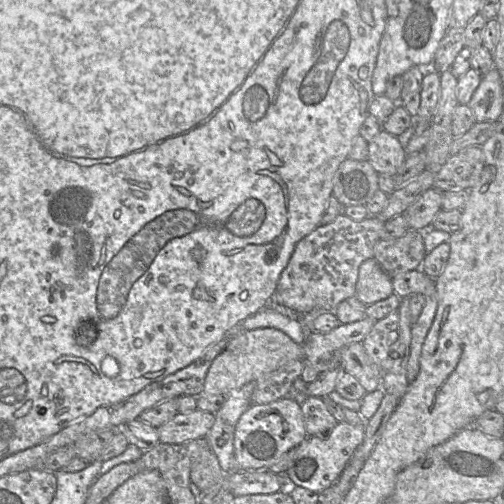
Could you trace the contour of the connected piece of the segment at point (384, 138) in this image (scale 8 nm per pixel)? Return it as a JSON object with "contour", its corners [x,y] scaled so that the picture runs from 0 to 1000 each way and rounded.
{"contour":[[[760,256],[732,280],[730,296],[730,319],[750,345],[782,349],[808,313],[790,274]]]}

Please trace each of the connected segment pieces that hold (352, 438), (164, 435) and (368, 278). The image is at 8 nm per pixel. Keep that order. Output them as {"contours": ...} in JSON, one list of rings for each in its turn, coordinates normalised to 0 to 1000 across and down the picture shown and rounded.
{"contours":[[[[673,837],[645,867],[609,867],[581,895],[581,913],[567,940],[589,964],[637,978],[667,956],[690,921],[704,891],[722,871],[722,843]]],[[[393,810],[375,819],[351,819],[312,849],[317,879],[357,881],[403,869],[429,833],[427,821]]],[[[740,512],[728,514],[712,530],[704,587],[732,607],[780,583],[778,554]]]]}

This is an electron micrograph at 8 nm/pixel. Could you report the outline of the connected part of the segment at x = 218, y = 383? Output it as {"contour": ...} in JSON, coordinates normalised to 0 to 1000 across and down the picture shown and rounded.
{"contour":[[[510,651],[476,659],[458,671],[419,720],[405,756],[403,780],[448,784],[458,774],[510,756],[575,716],[603,712],[601,687],[548,651]]]}

